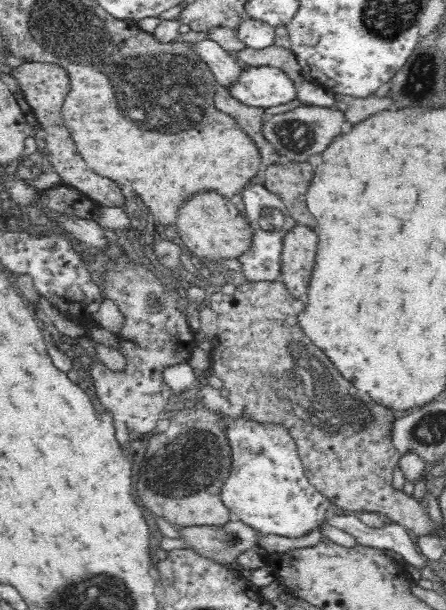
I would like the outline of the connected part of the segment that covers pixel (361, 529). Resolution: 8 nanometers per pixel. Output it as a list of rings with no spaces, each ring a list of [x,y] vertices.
[[[335,514],[326,520],[341,528],[354,539],[354,544],[373,549],[385,549],[389,554],[401,555],[407,562],[420,568],[426,566],[406,528],[398,523],[386,523],[381,528],[364,524],[359,517]]]

